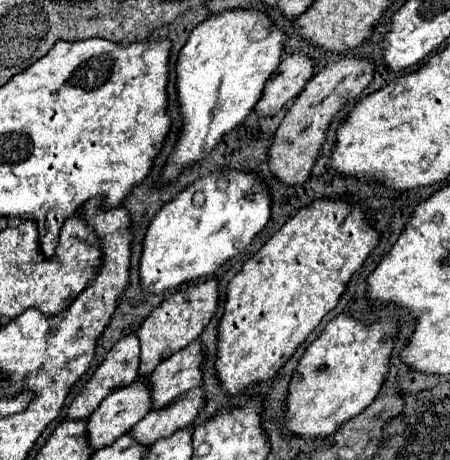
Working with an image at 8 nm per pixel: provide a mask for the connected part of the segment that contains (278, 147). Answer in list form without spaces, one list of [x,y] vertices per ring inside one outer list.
[[[343,57],[335,63],[323,67],[317,75],[313,75],[305,89],[293,99],[285,119],[275,131],[269,145],[269,171],[283,185],[297,185],[309,177],[313,161],[323,143],[323,133],[333,119],[333,115],[351,99],[355,99],[373,77],[373,65],[367,59]]]

